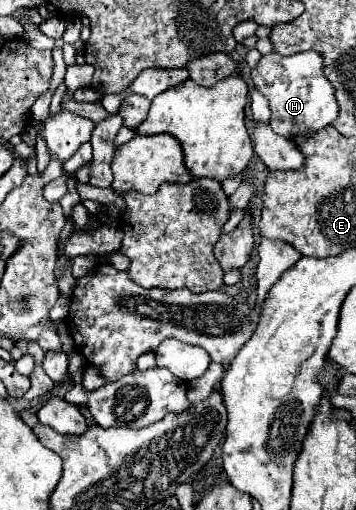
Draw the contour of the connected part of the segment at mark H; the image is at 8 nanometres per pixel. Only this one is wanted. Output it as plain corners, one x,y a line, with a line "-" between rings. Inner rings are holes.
315,51
297,53
291,57
269,53
251,71
251,79
271,107
271,129
281,137
311,137
317,131
333,125
339,115
335,87
325,75
323,57

